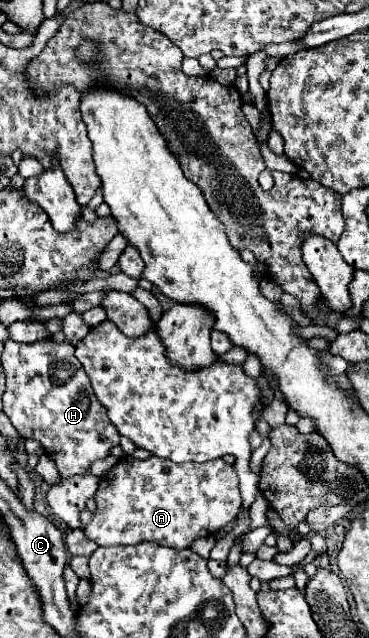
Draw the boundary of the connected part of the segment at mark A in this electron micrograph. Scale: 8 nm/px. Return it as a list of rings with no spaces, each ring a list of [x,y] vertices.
[[[122,457],[110,471],[100,477],[100,485],[96,491],[96,515],[84,527],[88,539],[98,545],[136,545],[142,541],[156,541],[166,547],[186,549],[196,539],[214,537],[222,527],[226,527],[238,513],[242,505],[238,475],[234,465],[224,459],[208,461],[208,463],[172,463],[170,459],[148,457]]]

